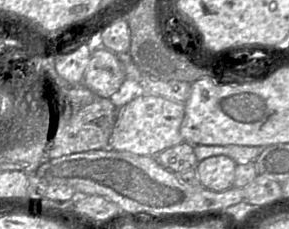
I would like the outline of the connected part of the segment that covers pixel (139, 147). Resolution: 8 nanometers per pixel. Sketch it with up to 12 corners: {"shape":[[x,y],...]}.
{"shape":[[142,95],[117,110],[109,148],[155,157],[184,142],[185,103]]}

